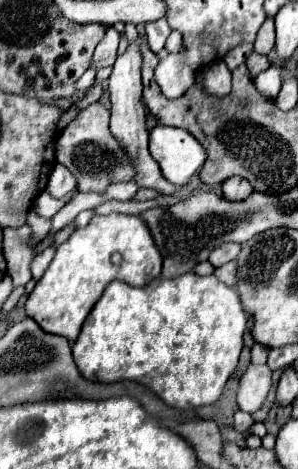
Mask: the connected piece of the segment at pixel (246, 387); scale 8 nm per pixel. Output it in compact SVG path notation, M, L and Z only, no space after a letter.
M250 364L238 388L238 406L244 412L256 412L272 386L272 370L266 364Z

